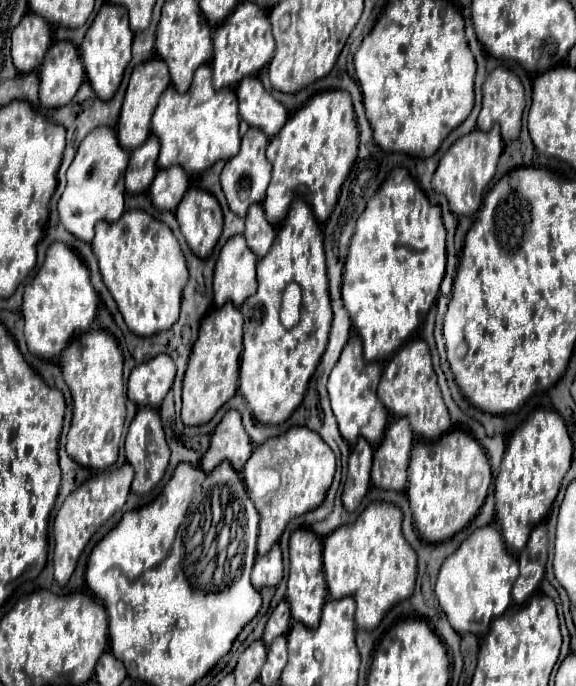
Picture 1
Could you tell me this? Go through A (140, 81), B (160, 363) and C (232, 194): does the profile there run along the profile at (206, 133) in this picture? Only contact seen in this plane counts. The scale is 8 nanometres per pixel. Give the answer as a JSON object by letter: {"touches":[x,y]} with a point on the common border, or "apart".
{"A":{"touches":[155,109]},"B":"apart","C":{"touches":[238,150]}}

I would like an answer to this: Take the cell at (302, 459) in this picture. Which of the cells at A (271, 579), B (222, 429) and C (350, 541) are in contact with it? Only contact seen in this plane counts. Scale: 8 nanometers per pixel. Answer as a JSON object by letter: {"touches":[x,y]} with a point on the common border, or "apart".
{"A":{"touches":[268,550]},"B":{"touches":[247,459]},"C":"apart"}

